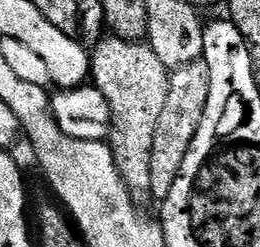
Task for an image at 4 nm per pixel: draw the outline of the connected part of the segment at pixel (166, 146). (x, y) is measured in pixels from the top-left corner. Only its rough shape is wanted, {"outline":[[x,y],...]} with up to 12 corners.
{"outline":[[209,64],[171,72],[149,186],[166,200],[197,138],[208,102]]}

